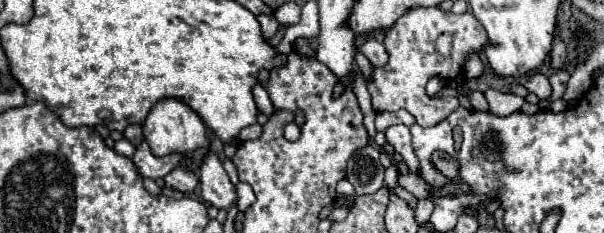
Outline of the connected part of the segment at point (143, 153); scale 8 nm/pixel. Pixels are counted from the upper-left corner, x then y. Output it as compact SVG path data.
M141 142L141 144L137 146L137 152L133 154L131 160L133 160L137 172L139 172L143 178L159 180L159 178L163 178L165 174L169 174L173 168L181 166L185 158L179 156L179 154L169 154L169 156L157 158L157 156L153 156L149 144L147 144L147 142Z

